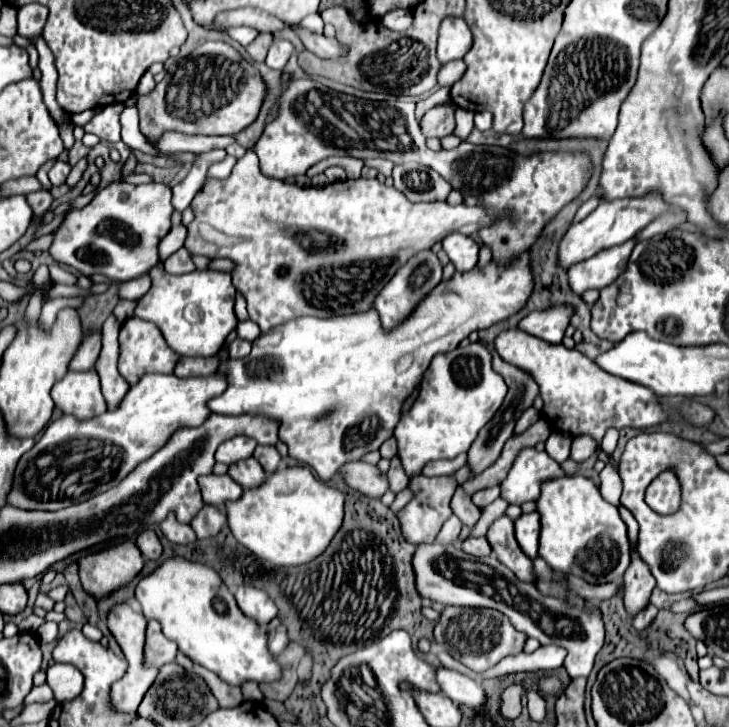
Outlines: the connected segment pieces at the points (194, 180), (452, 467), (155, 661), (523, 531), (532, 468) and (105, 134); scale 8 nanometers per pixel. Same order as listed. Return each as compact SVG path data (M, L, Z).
M213 149L213 151L209 151L209 153L199 153L199 155L197 155L197 159L195 159L191 171L189 171L189 175L187 175L179 185L173 187L173 197L171 197L173 203L171 203L171 205L173 205L175 211L183 213L183 211L189 207L191 199L195 197L195 193L201 189L201 185L203 185L203 181L205 181L207 169L209 169L213 163L223 160L225 155L227 155L227 153L225 153L223 149Z
M467 453L457 455L455 459L449 461L431 461L427 463L427 467L423 468L422 474L427 477L435 477L435 475L453 475L457 469L461 469L467 463Z
M149 621L147 637L145 637L145 667L161 667L165 663L175 661L177 647L163 633L157 621Z
M533 511L533 513L523 513L519 519L513 521L515 525L515 539L521 547L521 551L535 559L537 557L537 537L539 537L539 513Z
M525 447L517 453L507 477L501 481L501 499L505 499L507 503L515 503L521 505L525 501L535 501L539 495L539 485L545 479L553 479L553 477L563 477L563 469L555 459L549 459L549 455L543 451L539 453L535 447Z
M115 103L115 105L107 105L103 107L101 113L97 113L83 129L85 133L93 133L97 135L101 141L107 141L107 143L117 143L121 141L121 125L119 125L119 115L123 111L123 105L121 103Z

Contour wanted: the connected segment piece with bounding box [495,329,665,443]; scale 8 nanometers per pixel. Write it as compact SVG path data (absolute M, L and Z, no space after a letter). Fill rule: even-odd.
M507 329L495 337L495 351L503 361L523 367L523 371L531 371L531 375L535 375L535 381L541 387L541 399L545 403L541 415L555 431L565 431L571 437L587 433L601 443L609 427L643 429L665 419L663 409L655 403L655 393L651 393L651 389L615 375L607 375L607 371L593 363L593 359L585 357L577 349L563 347L563 343L551 345L521 329Z

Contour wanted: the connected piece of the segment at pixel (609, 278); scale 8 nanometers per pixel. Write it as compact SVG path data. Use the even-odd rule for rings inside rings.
M629 239L619 247L599 251L599 255L593 255L591 259L571 265L569 283L575 289L575 293L585 293L587 289L593 287L603 289L609 283L613 283L625 271L633 247L635 247L635 239Z

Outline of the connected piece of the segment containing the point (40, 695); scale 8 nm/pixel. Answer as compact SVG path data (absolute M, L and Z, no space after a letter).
M46 683L40 686L33 686L31 691L24 699L24 705L29 705L33 703L45 703L51 699L51 689Z

